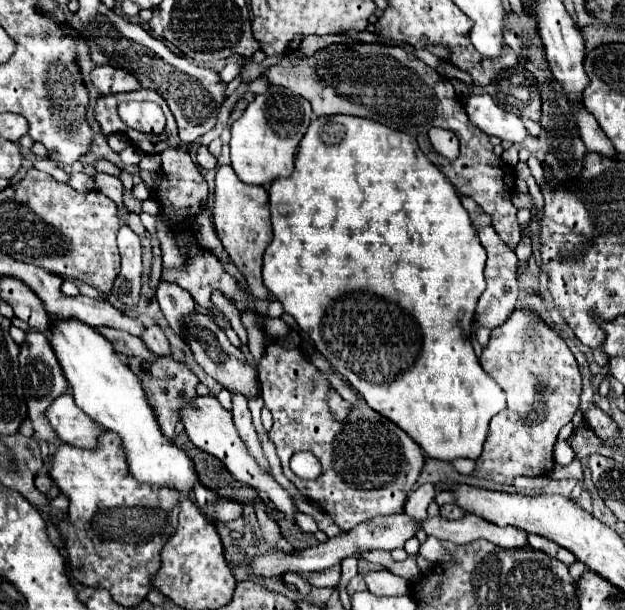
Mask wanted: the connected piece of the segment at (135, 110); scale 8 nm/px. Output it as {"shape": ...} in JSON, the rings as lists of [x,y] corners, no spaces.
{"shape":[[[121,103],[119,105],[119,117],[123,123],[129,127],[141,131],[141,133],[151,133],[151,135],[161,135],[165,129],[165,115],[163,109],[157,103]]]}

